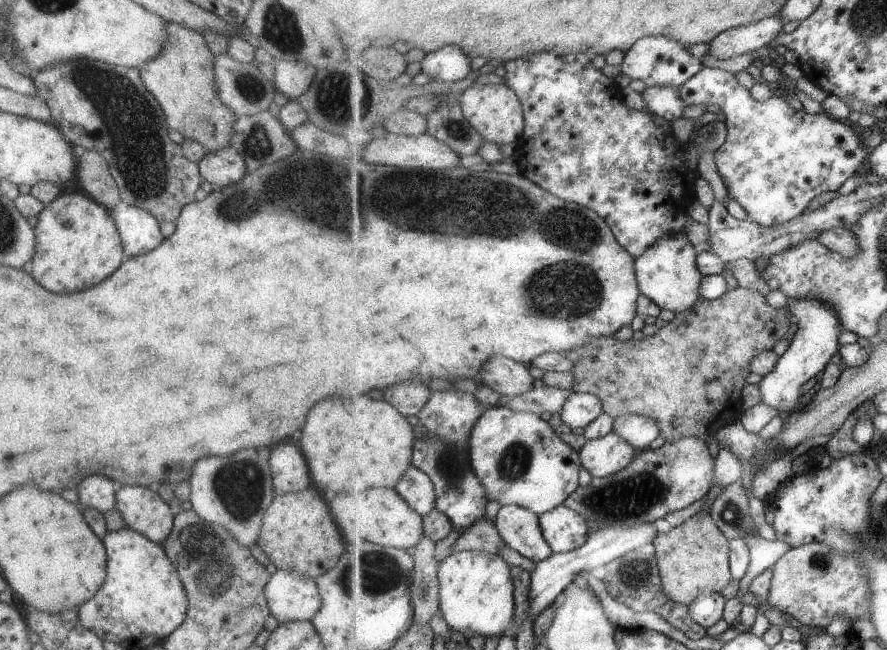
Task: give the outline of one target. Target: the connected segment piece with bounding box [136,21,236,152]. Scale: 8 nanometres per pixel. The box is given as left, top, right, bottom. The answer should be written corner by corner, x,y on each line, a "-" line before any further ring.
165,21
167,40
155,58
136,67
141,84
157,101
167,127
177,131
205,148
206,152
230,146
231,126
236,120
233,112
219,104
213,82
213,54
205,40
195,30

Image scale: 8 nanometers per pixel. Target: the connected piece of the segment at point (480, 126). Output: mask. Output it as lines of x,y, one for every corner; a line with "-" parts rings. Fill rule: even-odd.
473,83
459,96
463,113
469,123
485,138
497,146
518,142
526,131
526,116
519,96
507,84

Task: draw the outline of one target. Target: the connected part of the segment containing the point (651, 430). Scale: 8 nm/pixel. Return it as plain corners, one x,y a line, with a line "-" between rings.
623,415
615,419
614,432
631,444
636,450
645,450
662,429
655,418
644,415

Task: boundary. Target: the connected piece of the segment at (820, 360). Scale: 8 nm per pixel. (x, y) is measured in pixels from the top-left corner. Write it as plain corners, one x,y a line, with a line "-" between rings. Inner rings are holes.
797,298
787,307
794,318
795,328
790,336
788,352
777,362
775,370
763,377
759,383
761,388
761,404
767,404
771,408
777,408
782,416
789,415
801,394
801,388
811,378
817,376
821,370
830,365
831,358
840,353
839,336
843,334
842,326
839,326
839,316
831,306
815,300
815,298

